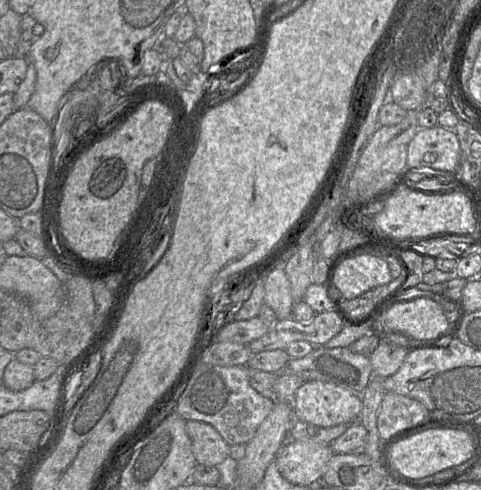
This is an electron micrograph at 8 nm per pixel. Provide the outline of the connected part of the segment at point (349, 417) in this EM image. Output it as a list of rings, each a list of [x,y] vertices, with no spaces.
[[[305,381],[291,400],[293,419],[320,427],[360,421],[362,397],[344,387],[319,381]]]

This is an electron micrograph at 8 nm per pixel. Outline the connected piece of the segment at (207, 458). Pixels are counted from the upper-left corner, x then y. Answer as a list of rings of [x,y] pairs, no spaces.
[[[189,420],[186,432],[191,439],[197,464],[218,466],[230,456],[230,446],[209,423]]]

